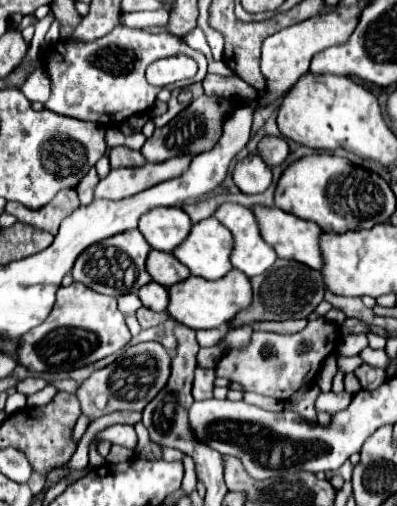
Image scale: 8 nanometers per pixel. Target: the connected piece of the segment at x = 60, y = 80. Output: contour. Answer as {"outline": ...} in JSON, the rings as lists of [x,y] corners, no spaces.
{"outline":[[[117,26],[111,34],[95,40],[95,42],[59,42],[55,46],[51,46],[41,62],[45,64],[45,70],[51,78],[51,98],[45,102],[45,108],[57,112],[57,114],[65,114],[77,120],[91,120],[91,122],[99,122],[107,128],[113,126],[121,126],[129,116],[133,114],[141,114],[145,110],[149,110],[159,94],[159,88],[147,84],[145,80],[145,68],[159,60],[159,58],[167,58],[167,56],[175,56],[175,54],[185,54],[189,48],[179,36],[173,36],[169,32],[147,32],[141,28],[127,28],[127,26]]]}

